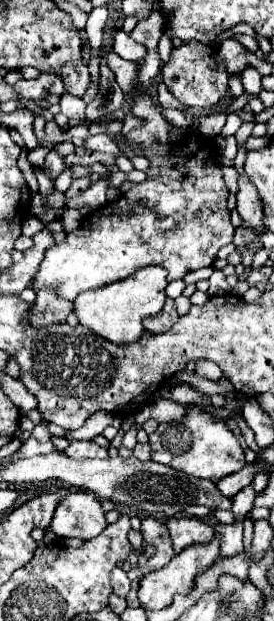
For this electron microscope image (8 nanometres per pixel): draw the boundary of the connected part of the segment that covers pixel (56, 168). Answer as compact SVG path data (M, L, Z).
M49 152L47 158L45 158L45 168L41 168L41 172L49 172L51 176L59 176L65 168L67 168L65 160L63 160L59 154Z

